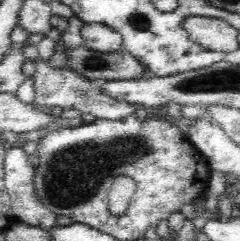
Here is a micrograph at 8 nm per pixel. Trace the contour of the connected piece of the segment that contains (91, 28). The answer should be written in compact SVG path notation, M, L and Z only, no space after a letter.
M84 22L80 29L80 35L84 39L82 45L98 50L100 53L120 51L123 45L121 33L102 23Z

